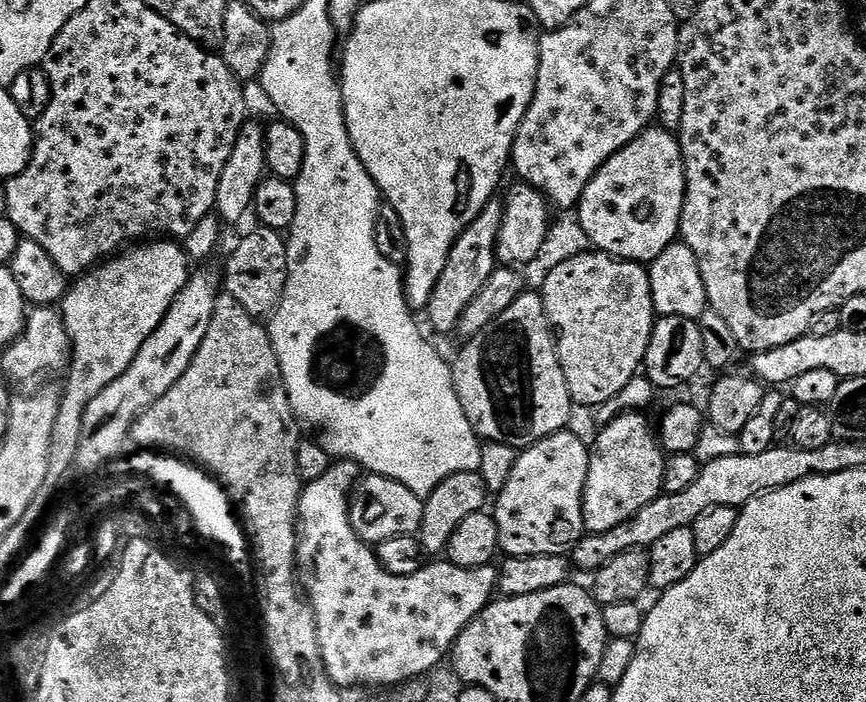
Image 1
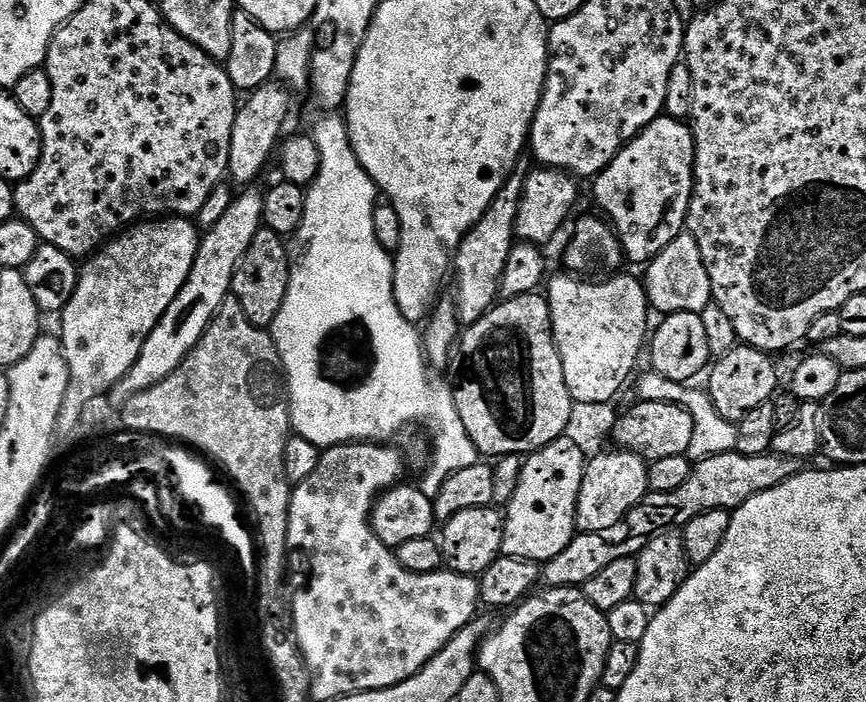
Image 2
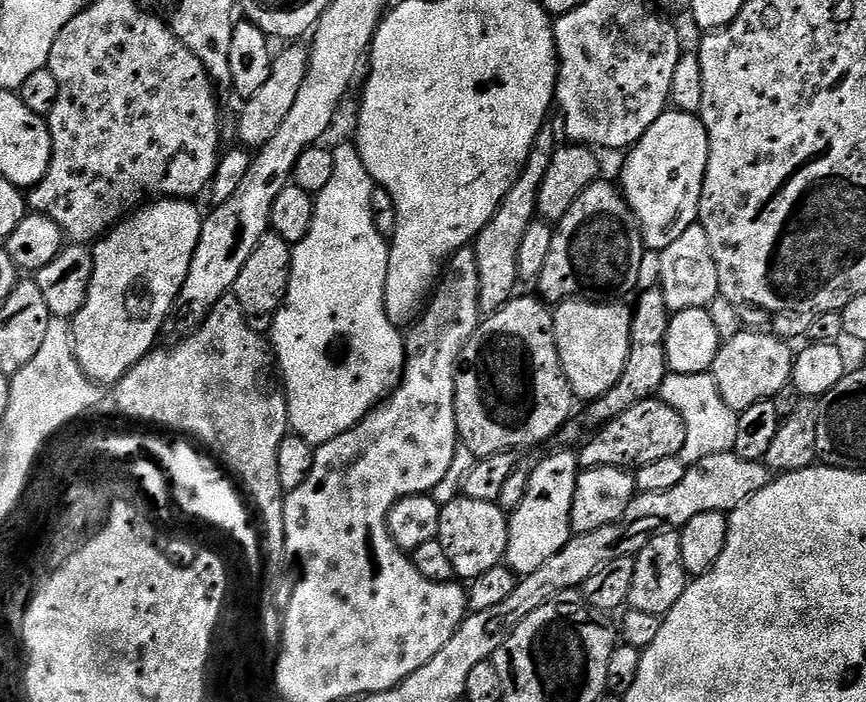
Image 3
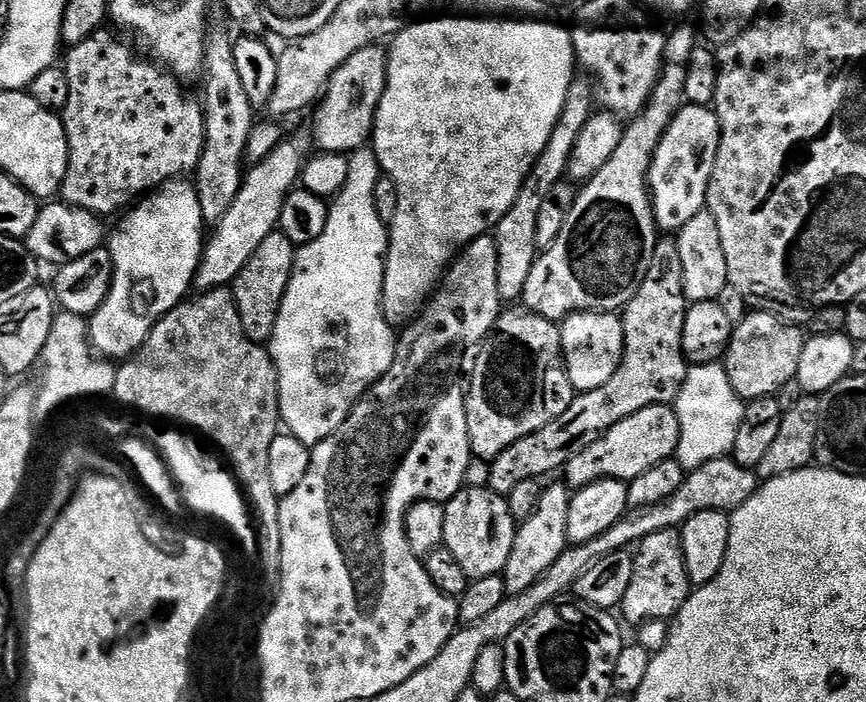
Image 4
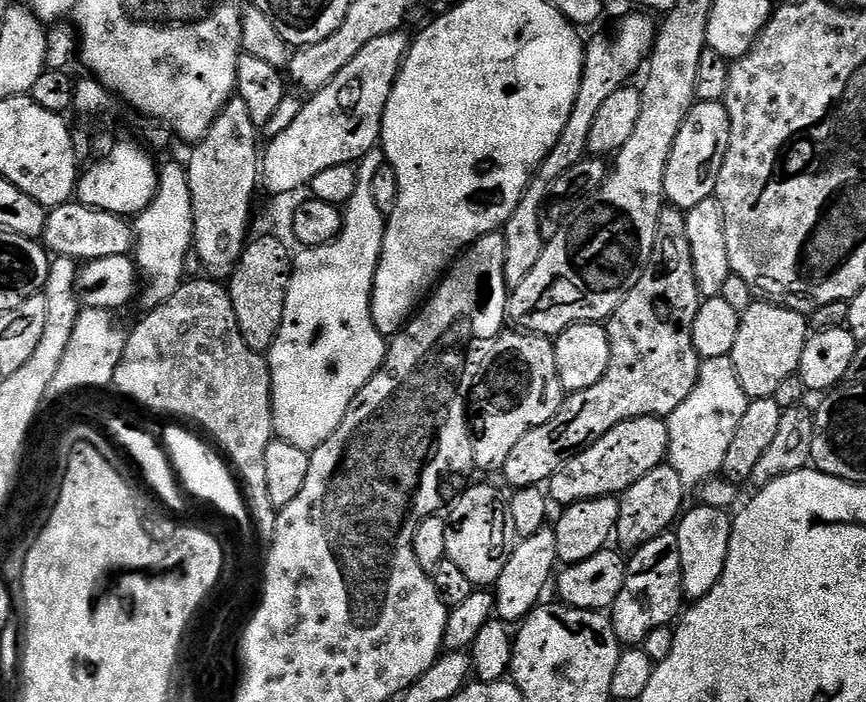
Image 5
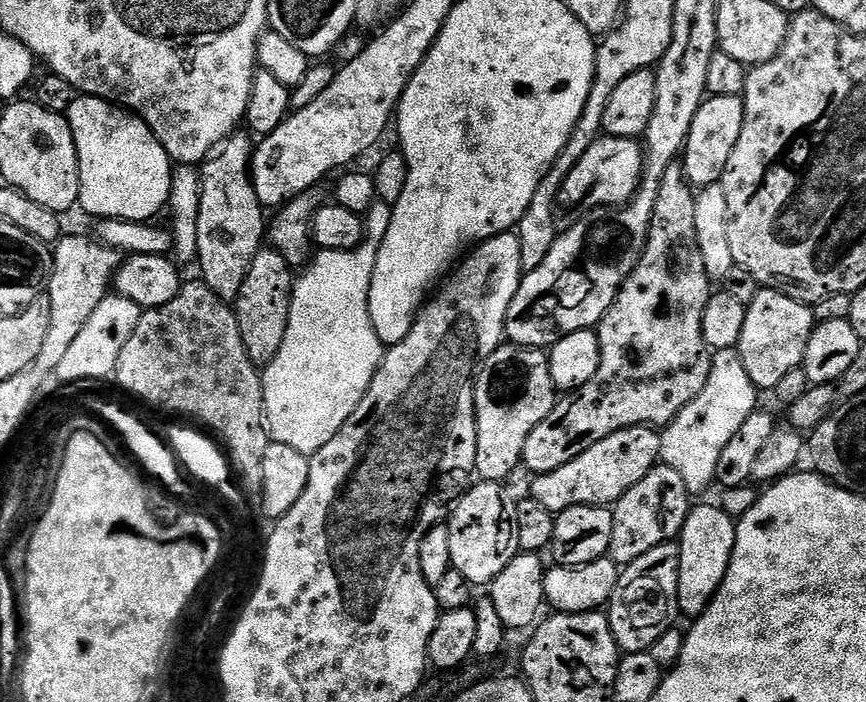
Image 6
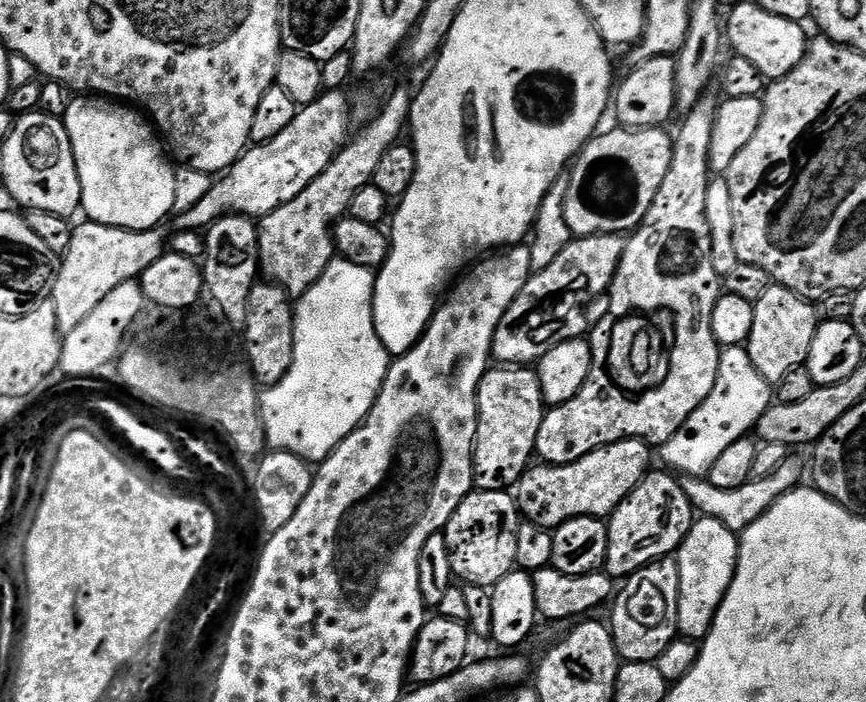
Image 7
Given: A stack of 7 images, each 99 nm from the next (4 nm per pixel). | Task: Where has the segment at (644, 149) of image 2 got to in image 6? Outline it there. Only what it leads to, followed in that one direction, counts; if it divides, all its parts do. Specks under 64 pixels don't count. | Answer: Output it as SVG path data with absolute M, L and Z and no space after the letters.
M708 96L704 104L694 114L694 126L690 126L688 141L684 143L682 163L684 177L693 189L708 188L711 184L723 181L726 162L730 162L730 153L738 143L738 134L742 134L744 121L744 102L739 96L718 98Z

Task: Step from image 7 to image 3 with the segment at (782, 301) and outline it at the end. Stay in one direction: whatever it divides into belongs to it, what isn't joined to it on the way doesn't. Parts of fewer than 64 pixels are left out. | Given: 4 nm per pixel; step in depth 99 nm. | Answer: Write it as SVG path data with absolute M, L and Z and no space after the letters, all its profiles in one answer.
M742 330L721 343L712 363L712 377L718 382L722 402L736 413L750 410L754 402L771 400L792 379L794 348L785 337L767 330Z

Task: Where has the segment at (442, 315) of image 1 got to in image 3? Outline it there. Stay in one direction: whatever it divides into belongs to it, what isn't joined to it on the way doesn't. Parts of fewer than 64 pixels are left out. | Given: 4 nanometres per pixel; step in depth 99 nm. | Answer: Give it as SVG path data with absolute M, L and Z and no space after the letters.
M545 126L534 138L534 146L522 166L522 174L510 186L506 198L498 206L494 218L486 222L486 226L476 235L474 247L478 262L478 286L480 287L481 313L491 314L506 306L517 295L516 284L521 283L518 268L518 252L527 227L537 219L538 194L542 190L542 181L546 178L546 170L550 170L550 158L554 158L558 141L552 126Z

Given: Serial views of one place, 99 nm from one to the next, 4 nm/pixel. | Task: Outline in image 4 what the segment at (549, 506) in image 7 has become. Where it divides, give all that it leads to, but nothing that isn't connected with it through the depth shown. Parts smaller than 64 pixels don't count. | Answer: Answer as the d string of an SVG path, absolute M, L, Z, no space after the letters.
M666 404L646 406L642 410L638 410L638 414L630 414L630 418L622 418L622 422L618 422L618 426L610 426L610 430L606 430L602 434L602 438L598 438L598 442L586 446L586 450L582 450L582 454L574 454L574 458L570 458L570 462L564 465L562 476L569 489L585 488L590 486L590 482L599 480L627 482L638 478L638 474L646 474L646 470L658 466L658 462L673 459L682 444L682 420L677 409L676 412L674 409L675 407Z

